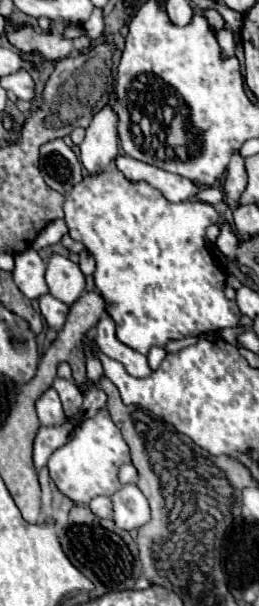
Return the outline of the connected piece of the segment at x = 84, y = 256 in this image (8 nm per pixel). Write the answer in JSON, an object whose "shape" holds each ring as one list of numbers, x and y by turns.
{"shape":[[87,250,81,252,81,256,79,256,79,268,81,268,81,272,85,276,91,276,93,270,95,270,95,260,93,260,93,256]]}

